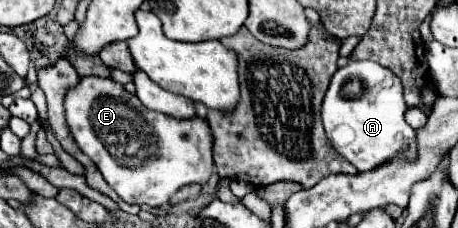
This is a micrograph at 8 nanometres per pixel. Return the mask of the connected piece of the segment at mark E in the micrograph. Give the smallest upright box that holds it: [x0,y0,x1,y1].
[64,76,214,206]

